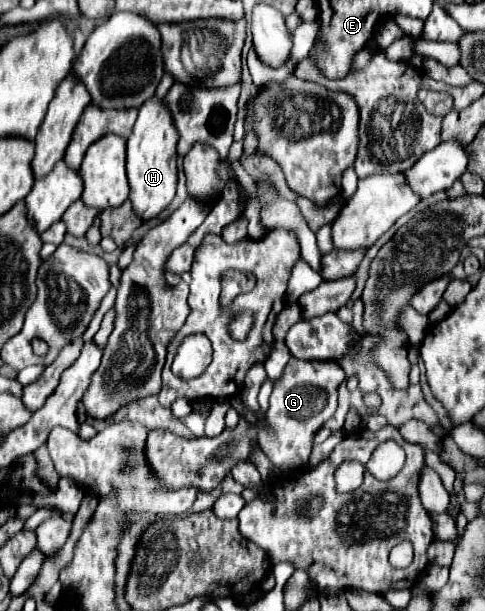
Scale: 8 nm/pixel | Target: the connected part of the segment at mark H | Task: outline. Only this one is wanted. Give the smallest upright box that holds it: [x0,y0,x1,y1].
[126,97,176,221]

